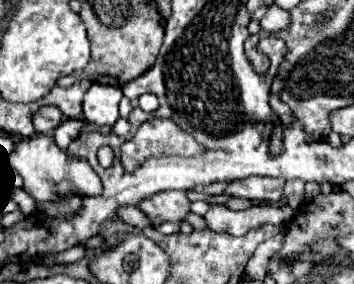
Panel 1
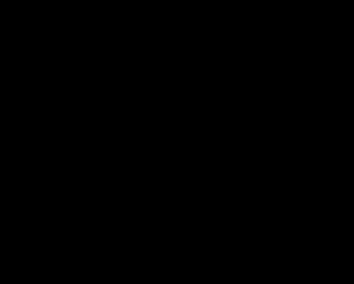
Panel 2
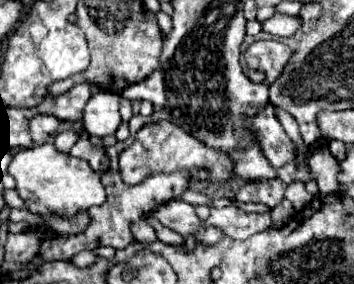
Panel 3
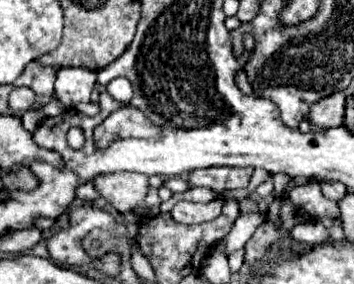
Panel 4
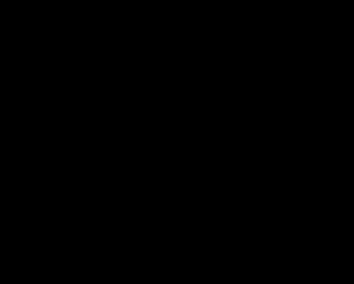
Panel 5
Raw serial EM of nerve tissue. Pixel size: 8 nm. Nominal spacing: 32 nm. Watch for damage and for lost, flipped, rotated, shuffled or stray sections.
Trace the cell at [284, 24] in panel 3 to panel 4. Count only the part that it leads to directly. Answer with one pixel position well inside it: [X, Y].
[248, 7]

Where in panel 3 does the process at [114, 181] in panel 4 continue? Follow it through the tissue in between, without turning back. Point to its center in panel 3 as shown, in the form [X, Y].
[176, 216]

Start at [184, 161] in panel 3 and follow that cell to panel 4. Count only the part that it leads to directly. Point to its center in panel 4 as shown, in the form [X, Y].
[128, 122]

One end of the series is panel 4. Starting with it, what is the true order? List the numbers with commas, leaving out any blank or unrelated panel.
4, 1, 3

